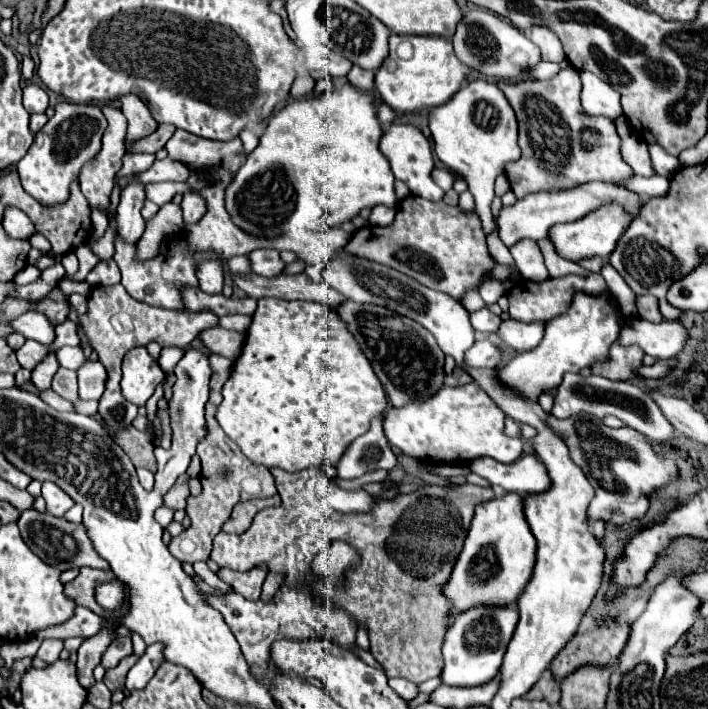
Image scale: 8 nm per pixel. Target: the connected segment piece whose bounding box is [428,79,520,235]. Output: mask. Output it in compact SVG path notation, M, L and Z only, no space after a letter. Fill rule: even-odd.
M484 79L470 81L450 103L442 107L434 107L428 113L428 127L434 139L434 153L438 159L456 175L466 179L470 193L476 201L476 215L482 223L486 235L494 233L494 217L490 213L490 203L494 199L494 179L504 173L504 165L508 161L520 159L518 139L518 123L516 115L502 95L502 91Z

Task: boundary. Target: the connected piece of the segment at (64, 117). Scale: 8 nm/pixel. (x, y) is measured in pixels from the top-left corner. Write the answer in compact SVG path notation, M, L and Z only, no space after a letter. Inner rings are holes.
M58 103L54 111L54 117L34 135L32 147L16 167L24 191L46 207L56 207L70 199L70 185L78 181L82 167L100 153L106 129L106 117L94 105Z

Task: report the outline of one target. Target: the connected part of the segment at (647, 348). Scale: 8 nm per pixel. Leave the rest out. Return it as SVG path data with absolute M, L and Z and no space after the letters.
M626 319L618 343L624 347L638 345L646 355L656 359L676 357L684 347L688 331L678 321L664 319L662 323L650 323L644 319Z

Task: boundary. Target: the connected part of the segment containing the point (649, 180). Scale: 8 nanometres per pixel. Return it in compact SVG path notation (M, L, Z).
M634 175L634 177L630 177L630 179L620 182L618 185L626 187L626 189L630 189L630 191L636 191L638 195L650 199L650 197L654 197L654 195L666 193L668 179L666 179L666 177L660 177L660 175L652 175L652 177Z

